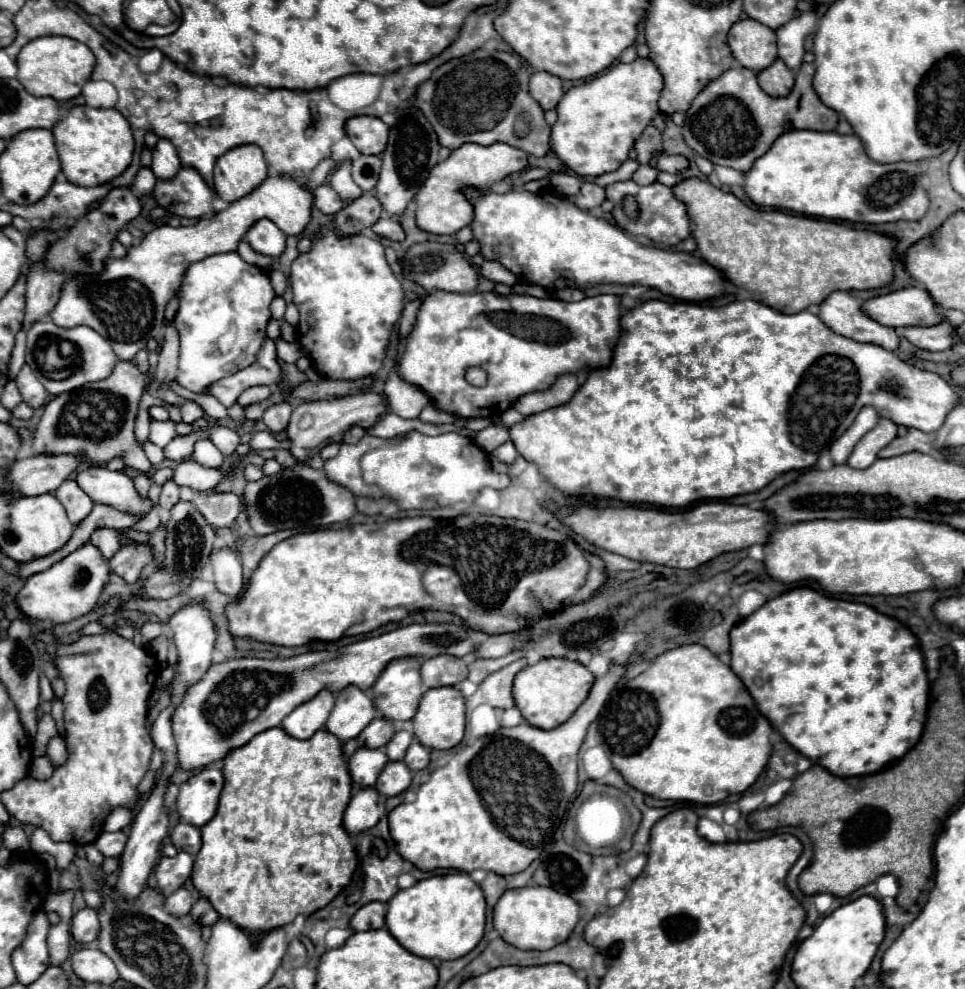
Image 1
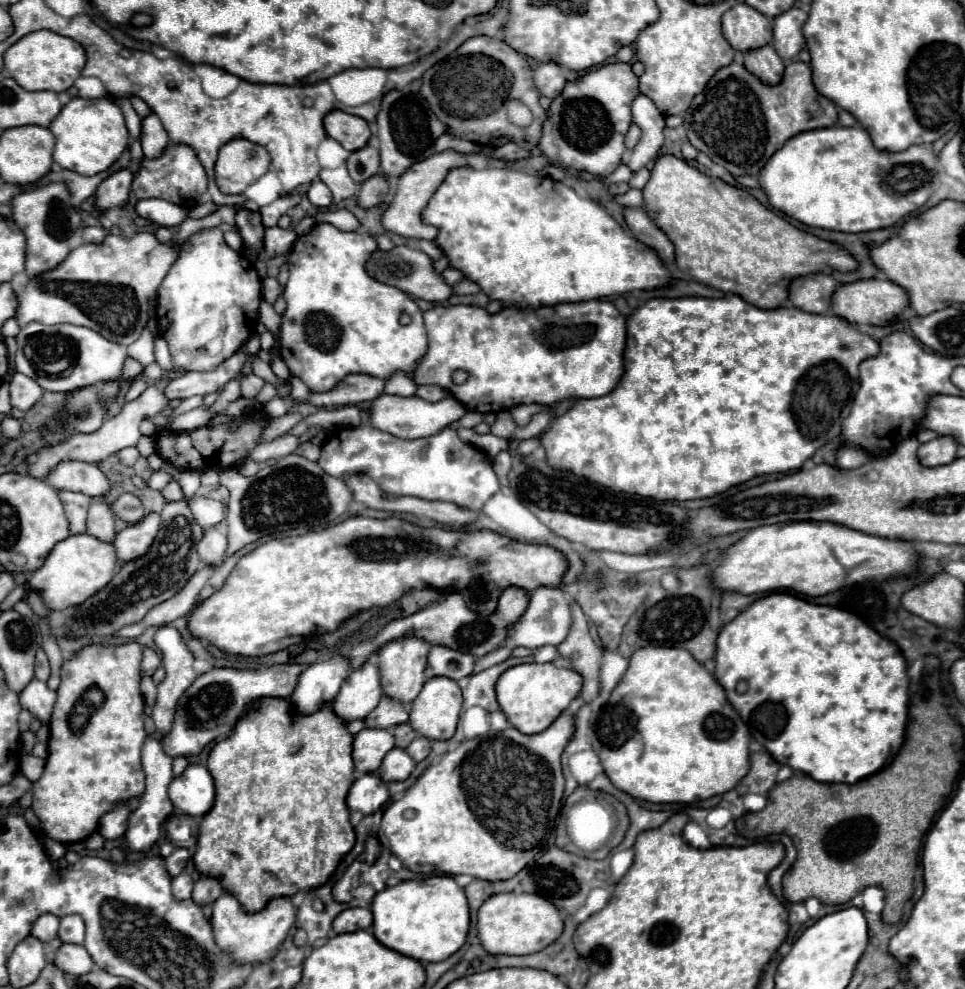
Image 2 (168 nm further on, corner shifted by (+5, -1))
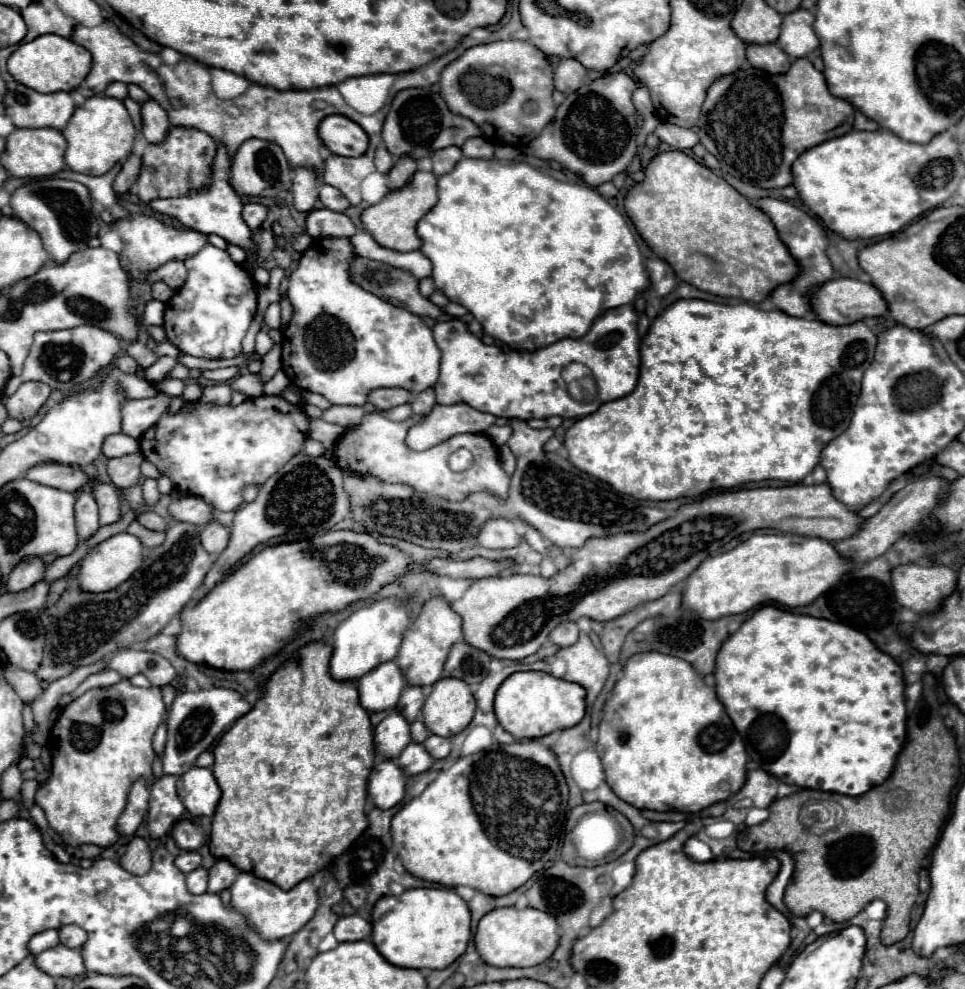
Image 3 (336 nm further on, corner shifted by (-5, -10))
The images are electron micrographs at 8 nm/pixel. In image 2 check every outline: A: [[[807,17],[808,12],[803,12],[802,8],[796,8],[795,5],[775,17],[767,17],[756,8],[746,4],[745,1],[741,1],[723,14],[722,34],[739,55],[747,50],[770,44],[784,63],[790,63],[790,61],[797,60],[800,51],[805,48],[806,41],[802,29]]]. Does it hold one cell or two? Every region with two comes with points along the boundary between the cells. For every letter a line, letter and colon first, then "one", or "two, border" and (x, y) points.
A: two, border (772, 17), (772, 37), (770, 43)

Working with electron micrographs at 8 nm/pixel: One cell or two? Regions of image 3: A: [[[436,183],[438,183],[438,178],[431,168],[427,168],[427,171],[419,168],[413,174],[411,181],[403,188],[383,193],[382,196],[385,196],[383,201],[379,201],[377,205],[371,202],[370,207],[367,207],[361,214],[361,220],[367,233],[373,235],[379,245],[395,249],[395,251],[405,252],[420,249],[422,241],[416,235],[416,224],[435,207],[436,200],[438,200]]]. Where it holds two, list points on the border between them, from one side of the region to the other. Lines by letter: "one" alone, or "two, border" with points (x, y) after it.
A: one

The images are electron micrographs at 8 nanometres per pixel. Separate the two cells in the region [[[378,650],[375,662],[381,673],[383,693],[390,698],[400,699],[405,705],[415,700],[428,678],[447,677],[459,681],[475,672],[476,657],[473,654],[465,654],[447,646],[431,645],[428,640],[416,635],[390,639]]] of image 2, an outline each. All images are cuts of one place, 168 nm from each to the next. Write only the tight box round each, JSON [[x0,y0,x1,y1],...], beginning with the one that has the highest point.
[[375,635,431,705],[425,645,476,681]]

